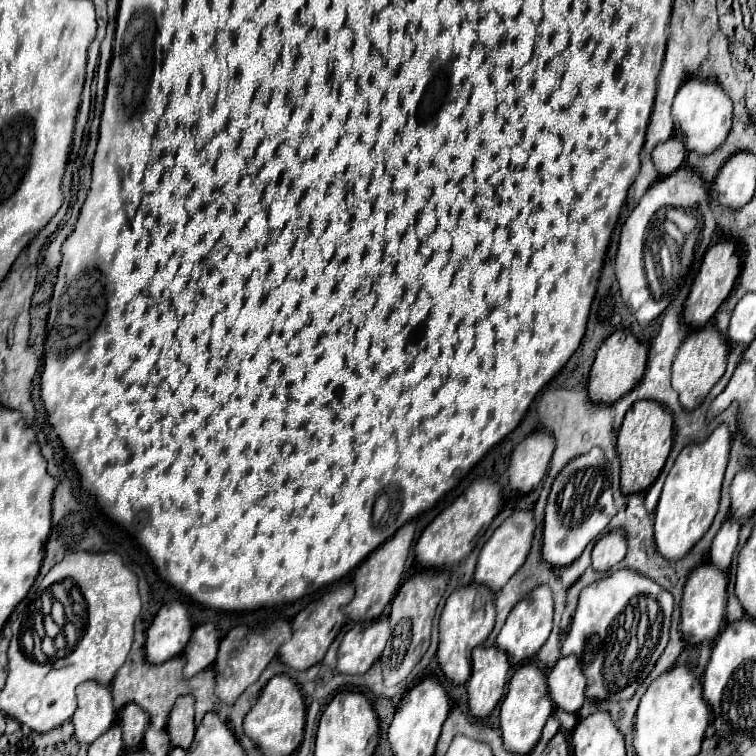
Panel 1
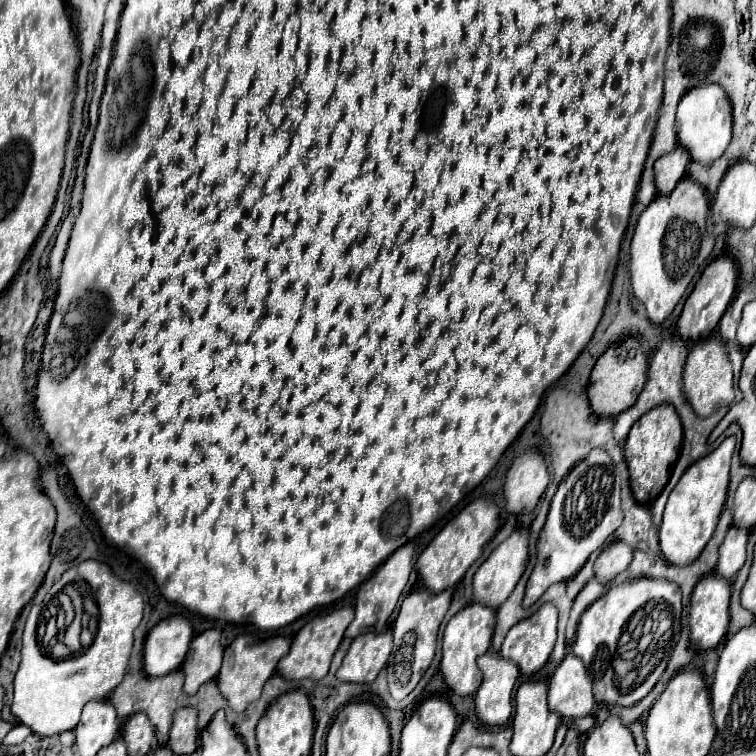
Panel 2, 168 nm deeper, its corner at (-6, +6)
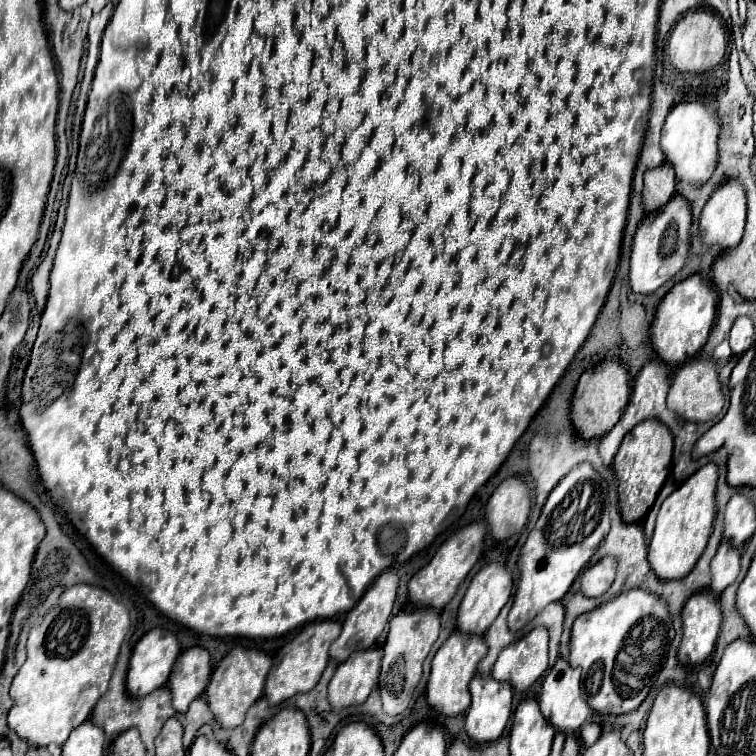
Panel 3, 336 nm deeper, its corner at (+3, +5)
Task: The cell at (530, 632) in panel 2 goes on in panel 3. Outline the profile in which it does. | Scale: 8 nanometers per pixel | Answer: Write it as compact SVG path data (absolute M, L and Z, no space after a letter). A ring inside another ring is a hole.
M536 627L520 641L508 645L496 665L492 675L498 681L510 683L516 691L526 691L544 675L548 669L548 631Z

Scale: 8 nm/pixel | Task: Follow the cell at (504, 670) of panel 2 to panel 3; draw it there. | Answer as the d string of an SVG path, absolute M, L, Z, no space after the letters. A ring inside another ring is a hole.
M474 675L470 681L472 705L466 711L466 733L476 743L496 741L512 713L512 687L494 677Z

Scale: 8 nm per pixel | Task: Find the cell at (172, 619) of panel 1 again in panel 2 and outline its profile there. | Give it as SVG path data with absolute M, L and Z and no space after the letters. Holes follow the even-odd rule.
M179 614L163 618L147 636L143 666L149 676L163 676L173 672L185 660L189 642L193 638L191 622Z

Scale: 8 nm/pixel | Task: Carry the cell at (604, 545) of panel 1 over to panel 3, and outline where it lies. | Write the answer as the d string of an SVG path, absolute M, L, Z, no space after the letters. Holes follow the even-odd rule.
M602 557L598 563L590 565L588 571L582 573L580 591L584 593L584 597L600 597L614 583L614 575L616 575L616 559Z

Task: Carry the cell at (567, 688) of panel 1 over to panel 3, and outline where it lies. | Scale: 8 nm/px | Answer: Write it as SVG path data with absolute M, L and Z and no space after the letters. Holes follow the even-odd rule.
M562 657L546 673L538 697L542 715L560 731L576 733L592 715L580 689L580 669Z

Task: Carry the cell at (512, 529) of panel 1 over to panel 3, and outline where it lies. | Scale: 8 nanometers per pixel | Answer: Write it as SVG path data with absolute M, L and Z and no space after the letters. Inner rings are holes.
M488 563L484 565L470 581L470 587L460 603L458 609L458 631L466 633L466 635L484 635L490 625L494 623L494 619L498 617L498 613L502 611L502 607L508 603L512 593L512 577L506 569L504 563Z

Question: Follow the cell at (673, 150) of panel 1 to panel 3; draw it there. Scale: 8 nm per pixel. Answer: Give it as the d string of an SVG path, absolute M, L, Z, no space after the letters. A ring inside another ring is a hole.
M670 163L646 171L642 191L644 213L658 211L662 205L666 205L666 201L670 201L670 197L674 197L674 193L676 193L676 175Z

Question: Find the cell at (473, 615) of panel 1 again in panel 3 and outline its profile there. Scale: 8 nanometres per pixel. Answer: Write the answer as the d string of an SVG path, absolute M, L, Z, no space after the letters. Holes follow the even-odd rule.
M454 631L450 639L438 649L438 653L432 659L432 673L428 679L428 689L426 689L426 699L432 709L436 709L440 715L446 717L456 717L464 713L470 707L470 693L468 693L468 683L476 675L476 667L486 655L488 647L482 637L472 637Z

